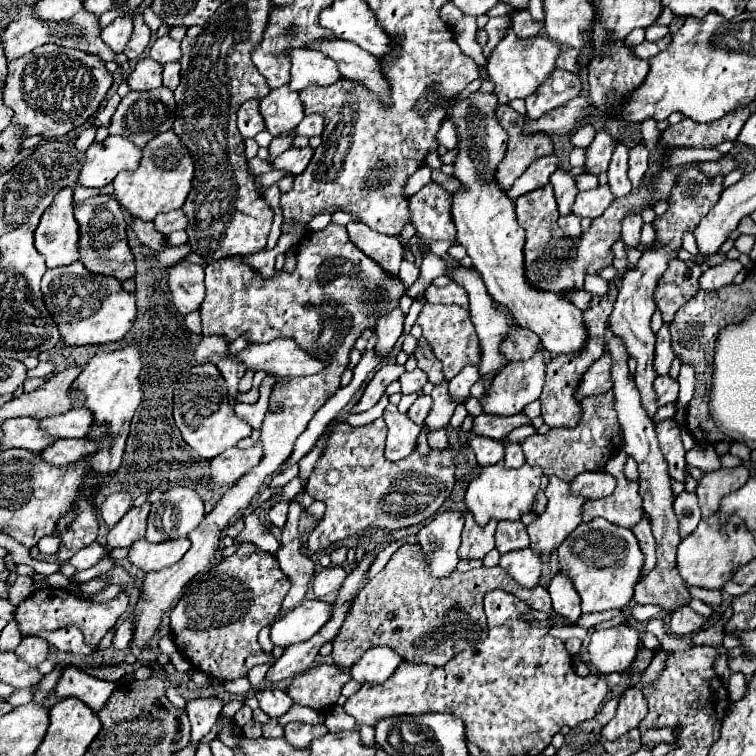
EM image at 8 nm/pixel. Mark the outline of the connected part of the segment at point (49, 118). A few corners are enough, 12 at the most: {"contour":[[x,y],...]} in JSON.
{"contour":[[44,44],[8,64],[4,104],[48,140],[98,110],[100,56]]}

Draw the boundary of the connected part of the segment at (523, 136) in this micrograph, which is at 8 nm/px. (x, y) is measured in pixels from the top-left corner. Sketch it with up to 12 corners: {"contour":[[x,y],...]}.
{"contour":[[496,108],[508,148],[496,182],[504,192],[540,156],[552,154],[546,134],[524,132],[524,116]]}

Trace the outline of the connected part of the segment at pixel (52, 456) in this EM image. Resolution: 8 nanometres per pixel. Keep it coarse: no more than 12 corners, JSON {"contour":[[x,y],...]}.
{"contour":[[56,440],[40,456],[52,466],[68,466],[92,454],[94,442]]}

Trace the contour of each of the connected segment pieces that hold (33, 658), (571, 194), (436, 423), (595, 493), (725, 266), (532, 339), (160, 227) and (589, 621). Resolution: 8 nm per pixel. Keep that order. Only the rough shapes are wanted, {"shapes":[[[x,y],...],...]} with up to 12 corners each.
{"shapes":[[[24,636],[14,652],[26,664],[38,666],[48,656],[48,642]],[[558,168],[554,186],[558,212],[568,216],[578,194],[574,178]],[[448,380],[432,390],[432,410],[424,422],[430,430],[448,426],[456,400]],[[582,472],[570,482],[572,494],[606,498],[616,478],[608,472]],[[724,260],[702,272],[700,288],[718,290],[730,284],[740,260]],[[512,326],[500,352],[514,362],[528,360],[540,338]],[[182,210],[158,214],[156,228],[164,238],[186,230],[188,218]],[[622,610],[582,614],[578,624],[592,628],[600,622],[622,616]]]}

